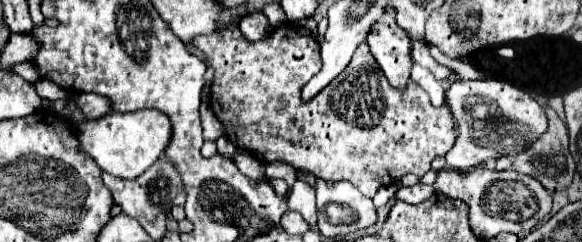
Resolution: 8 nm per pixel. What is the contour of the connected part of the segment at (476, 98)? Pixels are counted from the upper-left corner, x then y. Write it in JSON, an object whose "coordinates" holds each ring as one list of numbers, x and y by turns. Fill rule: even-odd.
{"coordinates":[[496,79,482,81,456,81,446,93,446,105,460,127,460,137,454,147,444,155,448,167,468,171,488,159,518,155,526,151,548,129,544,107,526,91]]}

